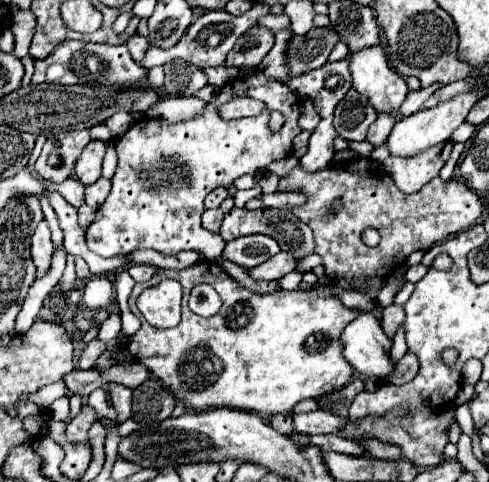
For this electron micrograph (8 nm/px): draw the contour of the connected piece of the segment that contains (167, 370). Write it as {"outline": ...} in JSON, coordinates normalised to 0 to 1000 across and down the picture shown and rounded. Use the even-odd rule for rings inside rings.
{"outline":[[[407,541],[370,562],[329,558],[313,579],[337,575],[362,579],[374,591],[374,666],[358,683],[321,683],[305,674],[276,637],[276,620],[284,616],[284,604],[309,595],[313,587],[280,587],[264,616],[264,637],[288,662],[288,683],[276,695],[260,699],[252,724],[260,724],[264,737],[276,737],[276,749],[301,757],[315,782],[358,813],[362,828],[378,832],[395,849],[415,853],[431,844],[472,844],[530,861],[591,857],[611,832],[628,824],[661,824],[685,815],[722,786],[726,770],[710,753],[710,745],[701,745],[701,712],[693,712],[693,695],[701,691],[701,678],[710,678],[710,670],[718,670],[726,654],[734,654],[734,641],[714,641],[701,629],[693,629],[693,616],[677,595],[656,591],[640,604],[607,600],[530,612],[481,587],[440,541]],[[407,587],[431,587],[431,595],[440,595],[440,604],[456,620],[452,645],[427,662],[399,654],[382,637],[387,608]]]}

